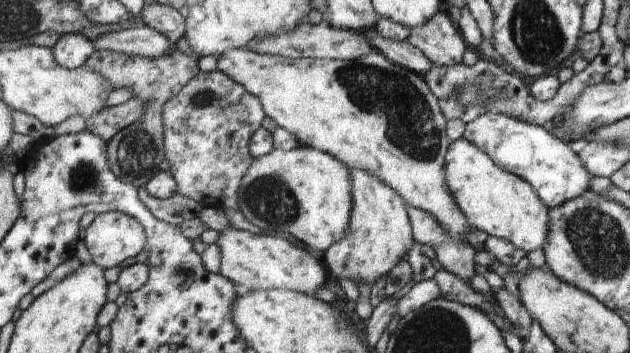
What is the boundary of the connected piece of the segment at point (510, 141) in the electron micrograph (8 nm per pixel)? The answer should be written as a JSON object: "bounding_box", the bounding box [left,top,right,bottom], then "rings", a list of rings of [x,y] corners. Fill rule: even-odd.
{"bounding_box":[462,111,593,209],"rings":[[[478,111],[475,119],[466,123],[462,138],[490,155],[496,165],[508,173],[528,181],[548,209],[559,208],[569,200],[583,196],[593,177],[580,161],[578,153],[570,149],[570,143],[560,140],[546,126],[532,125],[498,111]]]}

